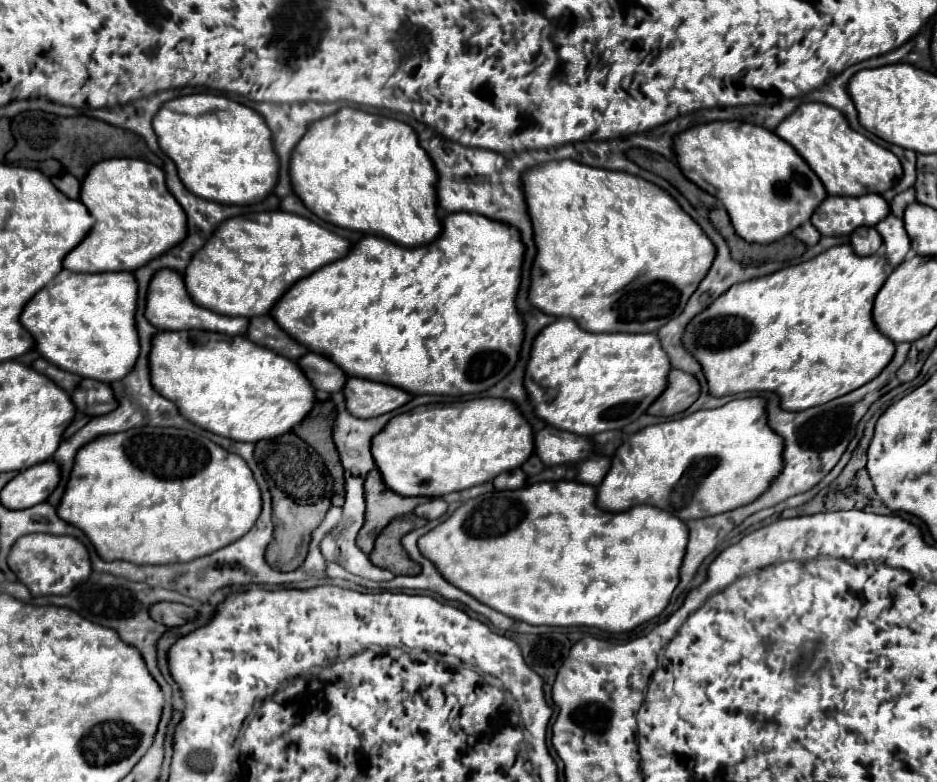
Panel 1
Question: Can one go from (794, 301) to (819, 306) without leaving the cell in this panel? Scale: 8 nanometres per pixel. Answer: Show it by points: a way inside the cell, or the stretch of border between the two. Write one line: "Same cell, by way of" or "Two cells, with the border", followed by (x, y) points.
Same cell, by way of (815, 290)

